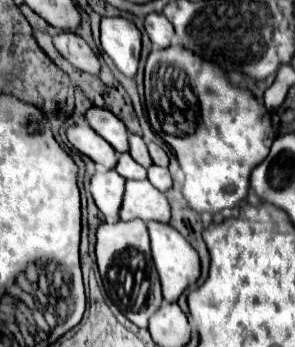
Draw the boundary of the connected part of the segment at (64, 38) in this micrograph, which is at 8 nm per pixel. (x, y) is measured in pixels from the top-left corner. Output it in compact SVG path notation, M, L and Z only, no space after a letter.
M60 32L54 38L54 46L58 48L58 52L78 70L98 76L100 74L100 58L96 52L92 52L92 48L74 32Z

